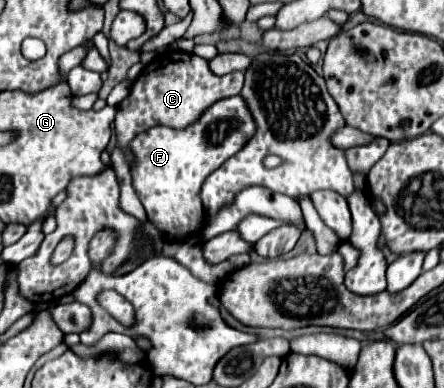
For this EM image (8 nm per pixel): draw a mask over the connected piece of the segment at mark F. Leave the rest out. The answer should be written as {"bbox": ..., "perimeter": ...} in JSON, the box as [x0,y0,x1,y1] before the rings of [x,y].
{"bbox":[129,96,255,242],"perimeter":[[[233,96],[209,106],[209,110],[185,130],[157,126],[133,138],[129,144],[129,152],[135,160],[131,164],[133,188],[147,212],[147,220],[165,234],[167,242],[183,242],[201,232],[205,210],[199,192],[205,178],[239,152],[253,134],[255,122],[243,98]]]}

